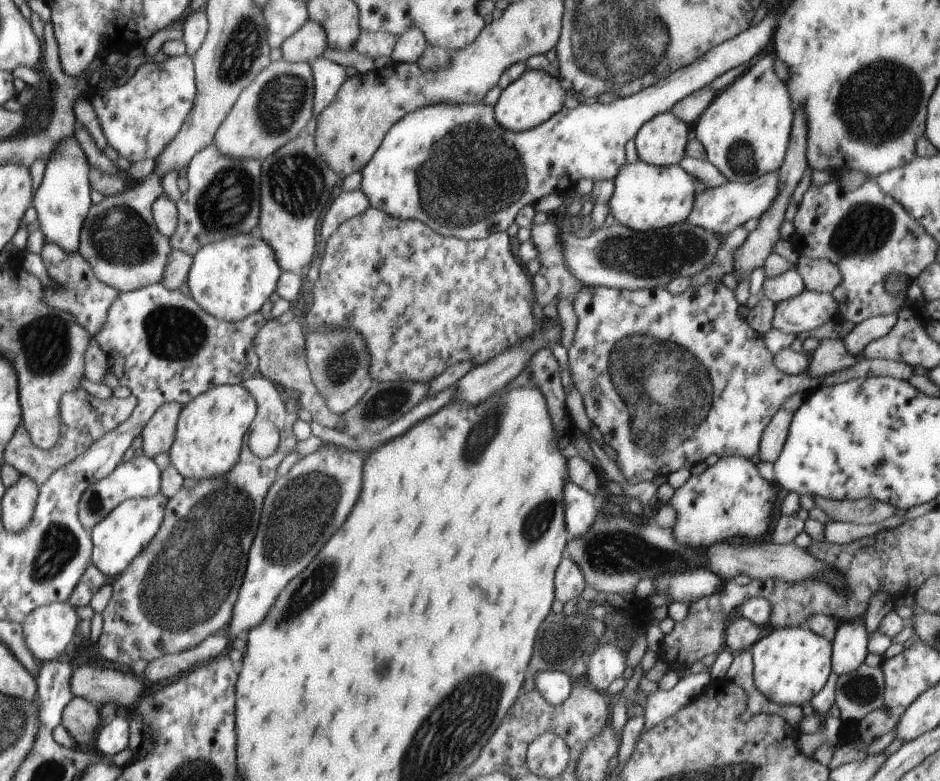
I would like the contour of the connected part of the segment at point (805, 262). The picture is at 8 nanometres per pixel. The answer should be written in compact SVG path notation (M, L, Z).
M799 255L794 270L808 291L831 294L841 284L839 269L827 259L810 259Z

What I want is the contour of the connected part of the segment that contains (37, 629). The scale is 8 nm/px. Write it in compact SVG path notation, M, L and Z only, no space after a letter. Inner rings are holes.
M70 604L43 605L32 610L21 623L25 646L39 664L60 658L74 640L78 618Z

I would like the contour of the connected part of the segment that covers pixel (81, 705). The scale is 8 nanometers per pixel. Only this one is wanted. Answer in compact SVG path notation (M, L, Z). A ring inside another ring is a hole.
M73 697L61 717L62 726L68 730L79 748L94 743L100 722L99 708L81 697Z

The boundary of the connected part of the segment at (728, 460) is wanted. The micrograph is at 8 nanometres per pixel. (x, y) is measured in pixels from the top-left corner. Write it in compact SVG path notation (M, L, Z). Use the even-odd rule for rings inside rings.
M732 454L720 457L716 465L708 466L699 476L690 476L684 486L675 490L669 503L676 516L673 527L676 539L695 549L729 541L732 536L743 540L765 540L769 534L767 528L777 494L771 482L761 477L757 464L756 458Z

